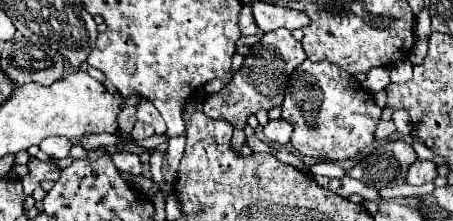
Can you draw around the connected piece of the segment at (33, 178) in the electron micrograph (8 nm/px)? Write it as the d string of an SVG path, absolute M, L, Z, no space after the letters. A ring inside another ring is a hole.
M36 158L30 160L28 168L30 168L30 174L22 178L24 192L34 192L34 188L40 186L40 182L44 182L44 180L54 180L56 182L60 178L60 172L62 172L56 164L52 164L52 162L40 162Z

